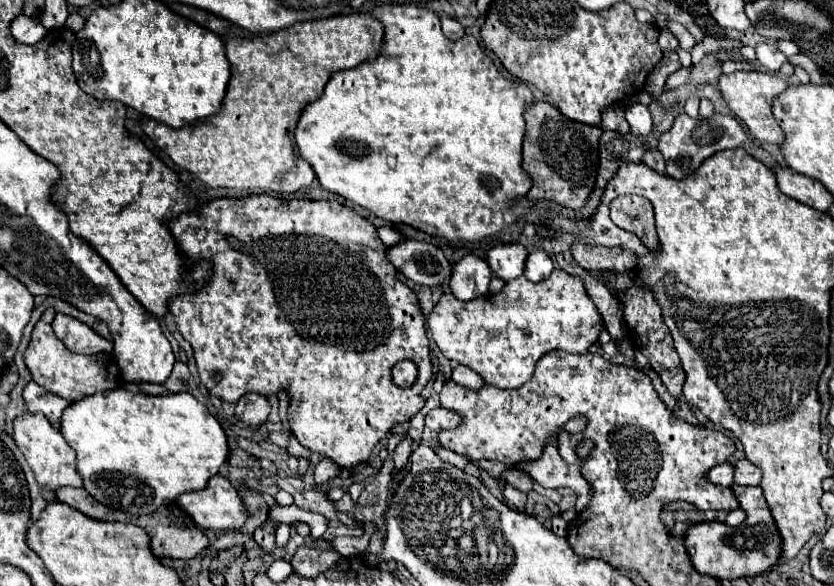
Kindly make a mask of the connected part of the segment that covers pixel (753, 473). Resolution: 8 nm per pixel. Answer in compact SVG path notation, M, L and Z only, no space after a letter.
M739 459L735 463L735 473L733 473L733 483L737 485L759 485L761 481L761 471L747 459Z

